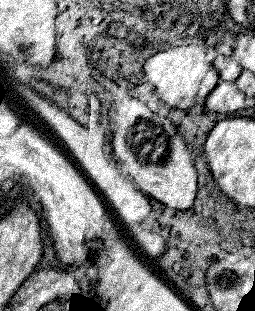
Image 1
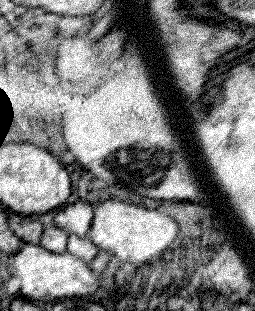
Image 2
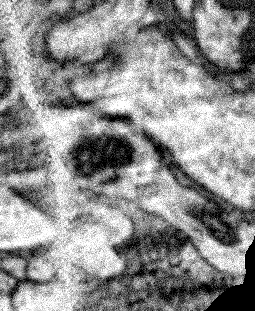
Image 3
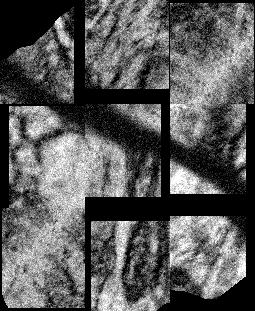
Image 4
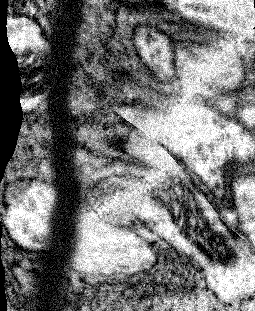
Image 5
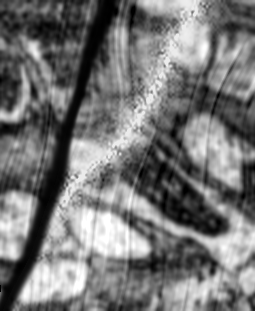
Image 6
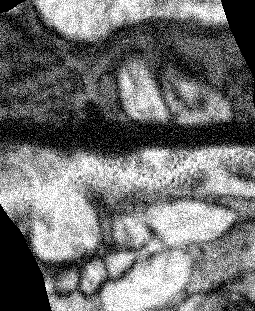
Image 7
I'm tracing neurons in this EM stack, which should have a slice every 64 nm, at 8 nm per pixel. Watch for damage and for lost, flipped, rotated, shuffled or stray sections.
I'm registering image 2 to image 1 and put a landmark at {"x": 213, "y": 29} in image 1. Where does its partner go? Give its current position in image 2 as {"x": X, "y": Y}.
{"x": 116, "y": 281}

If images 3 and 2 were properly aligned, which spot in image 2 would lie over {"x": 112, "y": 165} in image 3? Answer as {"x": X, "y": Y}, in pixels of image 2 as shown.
{"x": 167, "y": 172}

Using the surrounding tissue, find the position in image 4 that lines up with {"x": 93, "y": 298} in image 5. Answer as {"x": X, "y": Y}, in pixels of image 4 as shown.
{"x": 15, "y": 213}

